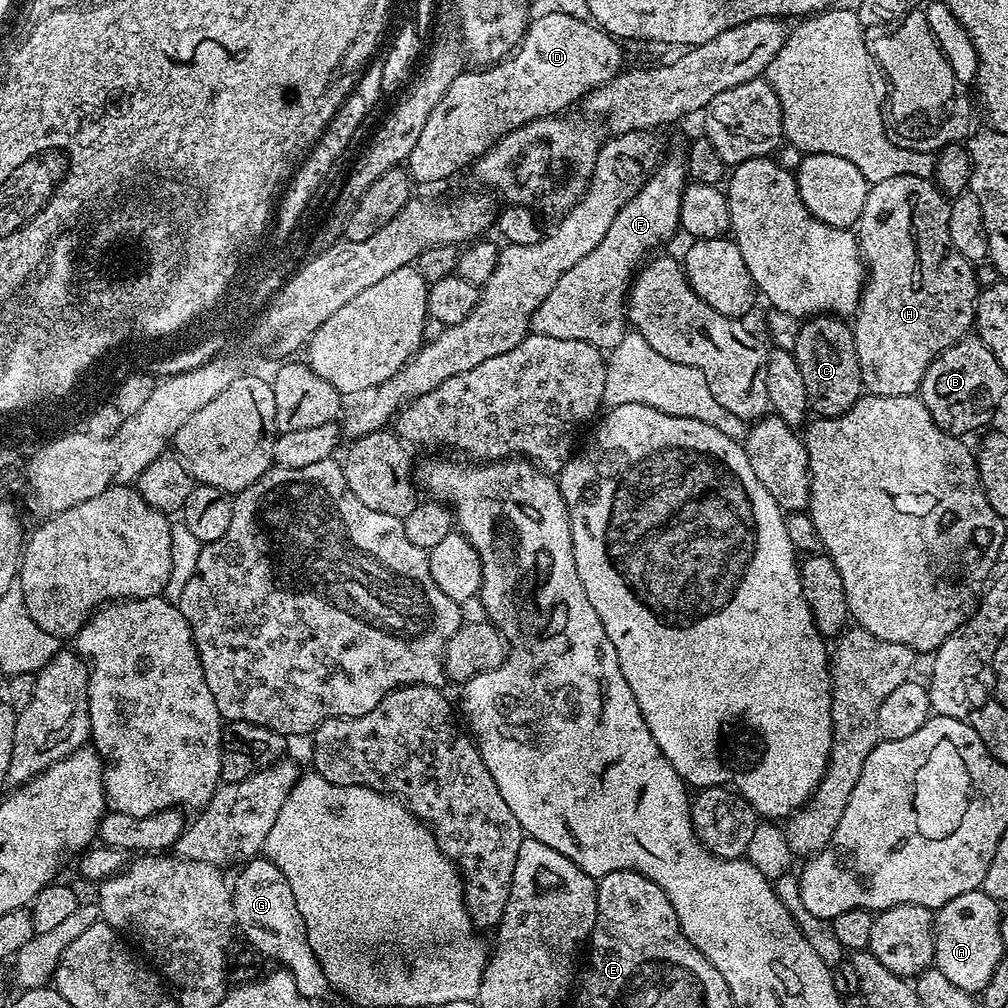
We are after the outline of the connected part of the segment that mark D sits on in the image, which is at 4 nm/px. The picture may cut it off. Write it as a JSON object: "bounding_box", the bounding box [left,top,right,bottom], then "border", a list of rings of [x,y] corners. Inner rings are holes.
{"bounding_box":[406,12,624,185],"border":[[[560,12],[533,19],[527,25],[527,32],[514,54],[489,67],[465,70],[458,78],[454,78],[450,90],[446,90],[438,106],[430,110],[430,118],[426,118],[426,126],[422,126],[422,138],[418,138],[414,150],[410,150],[406,161],[409,177],[417,185],[448,180],[455,172],[462,171],[467,164],[468,167],[475,165],[503,136],[518,130],[523,124],[568,110],[575,100],[577,103],[590,89],[602,86],[621,71],[620,63],[623,62],[624,56],[620,53],[619,46],[621,47],[617,37],[611,36],[587,19],[579,20]]]}

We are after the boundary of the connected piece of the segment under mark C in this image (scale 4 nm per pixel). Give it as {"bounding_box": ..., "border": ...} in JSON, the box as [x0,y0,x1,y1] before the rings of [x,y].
{"bounding_box":[794,314,865,417],"border":[[[831,314],[805,319],[800,326],[794,355],[806,385],[808,407],[817,417],[846,414],[865,395],[862,370],[858,366],[858,350],[847,319]]]}

